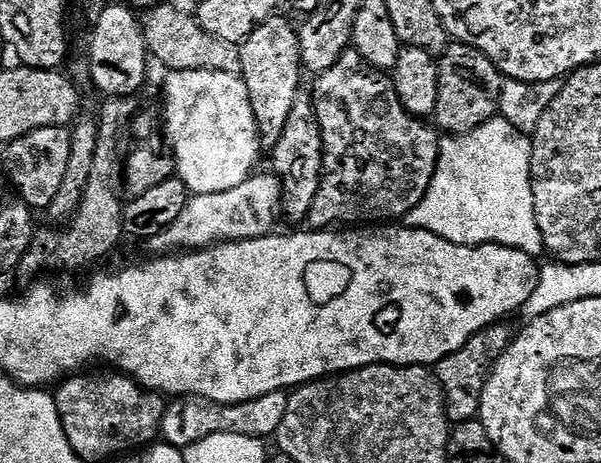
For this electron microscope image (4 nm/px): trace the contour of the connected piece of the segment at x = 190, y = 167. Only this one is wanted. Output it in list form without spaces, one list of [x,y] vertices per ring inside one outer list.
[[[174,70],[168,77],[165,82],[163,130],[175,159],[176,177],[183,180],[190,195],[239,188],[239,184],[258,169],[257,157],[263,154],[255,112],[251,112],[251,100],[247,96],[247,84],[240,74],[214,70]]]

